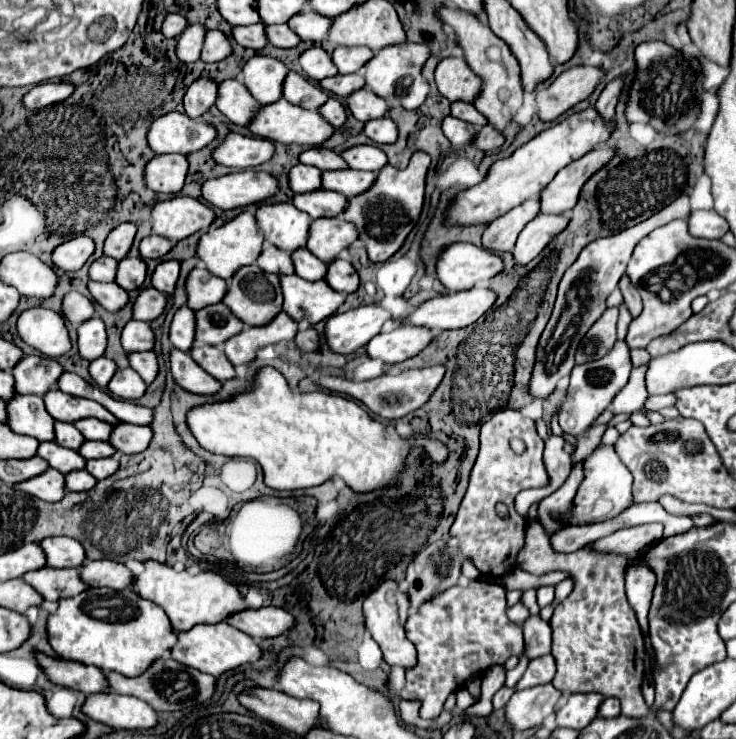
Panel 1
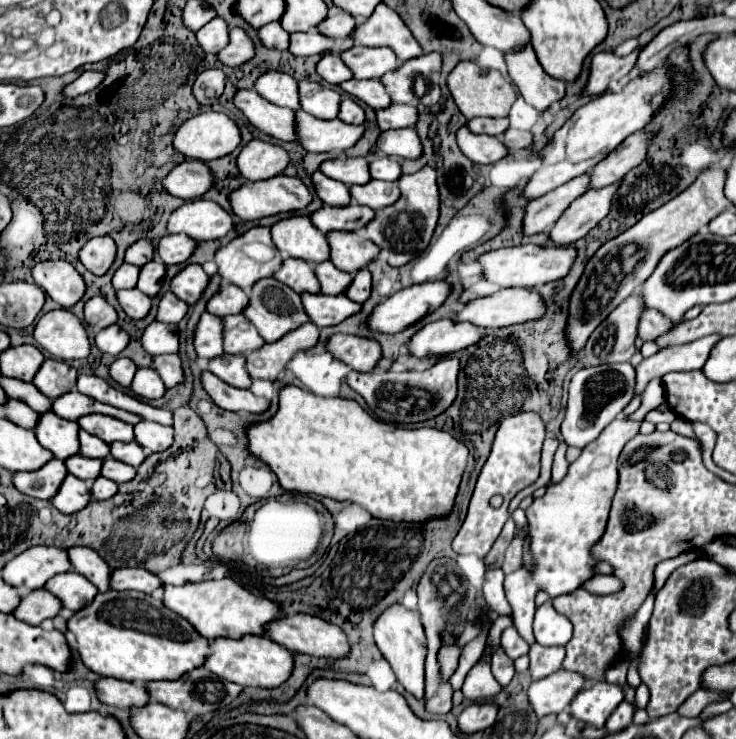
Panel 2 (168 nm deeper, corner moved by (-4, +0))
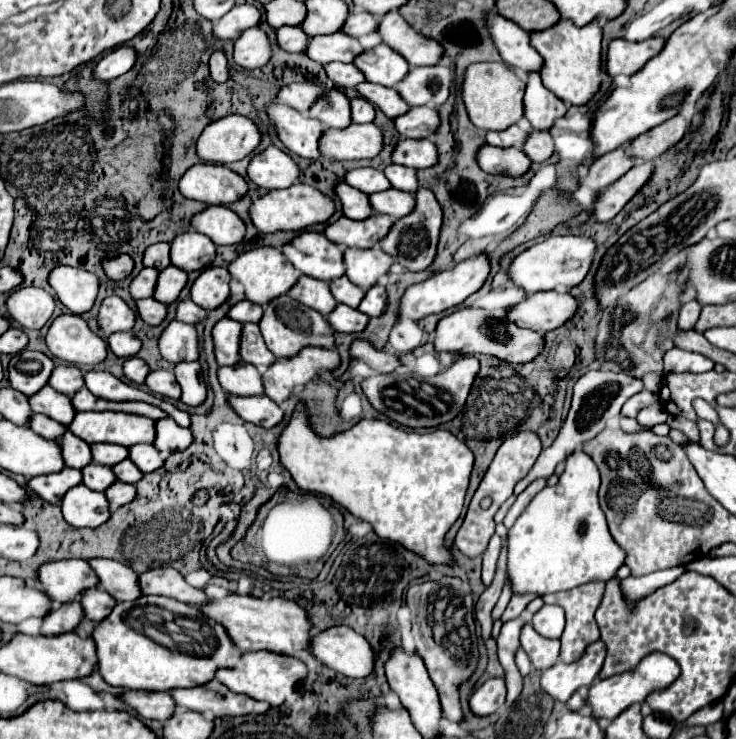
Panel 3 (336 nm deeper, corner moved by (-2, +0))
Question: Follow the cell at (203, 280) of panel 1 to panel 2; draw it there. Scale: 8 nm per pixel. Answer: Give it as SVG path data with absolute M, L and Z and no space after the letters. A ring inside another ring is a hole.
M230 285L228 289L222 289L218 295L214 295L210 301L208 301L208 313L212 315L218 315L218 317L226 317L226 315L238 315L242 313L246 307L248 307L248 295L236 287L236 285Z

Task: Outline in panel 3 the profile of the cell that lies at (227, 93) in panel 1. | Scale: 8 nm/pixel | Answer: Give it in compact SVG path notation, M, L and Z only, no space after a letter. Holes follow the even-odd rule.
M270 101L266 113L278 133L278 139L296 155L306 159L320 157L318 139L324 131L324 125L316 119L310 119L282 103Z

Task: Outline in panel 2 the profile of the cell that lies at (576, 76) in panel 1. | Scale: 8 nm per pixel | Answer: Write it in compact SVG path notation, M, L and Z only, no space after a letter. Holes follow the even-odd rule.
M642 47L634 49L630 55L624 55L624 57L618 57L612 51L596 53L592 57L592 71L590 71L590 79L588 79L588 87L586 87L584 95L600 95L608 89L610 81L618 81L618 79L630 75L636 69L640 51L642 51Z

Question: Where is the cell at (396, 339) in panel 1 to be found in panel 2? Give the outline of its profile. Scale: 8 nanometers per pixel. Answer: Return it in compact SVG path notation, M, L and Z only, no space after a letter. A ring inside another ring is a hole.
M438 319L424 325L410 341L410 351L416 357L444 357L476 345L484 333L466 321Z

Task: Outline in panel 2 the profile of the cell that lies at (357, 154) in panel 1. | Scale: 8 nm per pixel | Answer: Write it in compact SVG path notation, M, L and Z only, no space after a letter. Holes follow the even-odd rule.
M382 157L382 159L372 161L370 171L374 179L382 179L382 181L398 181L402 175L400 161L394 157Z

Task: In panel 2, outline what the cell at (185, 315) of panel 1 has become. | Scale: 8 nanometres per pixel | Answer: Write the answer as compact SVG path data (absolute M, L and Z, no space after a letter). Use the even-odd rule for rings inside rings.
M204 313L198 323L196 337L194 337L194 347L196 347L198 357L214 359L222 355L224 353L222 337L224 337L224 321L216 315Z

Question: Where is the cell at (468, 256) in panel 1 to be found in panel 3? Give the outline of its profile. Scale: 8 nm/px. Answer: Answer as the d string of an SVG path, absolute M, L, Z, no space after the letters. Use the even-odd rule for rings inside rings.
M550 235L550 237L546 237L546 241L536 243L532 247L528 247L526 251L522 251L520 255L516 255L512 259L506 275L516 287L524 289L526 293L536 293L536 291L570 293L570 287L578 285L584 279L584 275L588 273L594 249L596 249L596 245L588 237Z

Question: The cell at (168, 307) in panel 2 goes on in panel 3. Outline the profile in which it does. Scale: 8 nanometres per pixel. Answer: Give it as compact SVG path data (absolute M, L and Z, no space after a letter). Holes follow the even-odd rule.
M184 299L184 301L178 301L178 307L176 307L176 319L182 321L182 323L198 323L206 317L206 311L202 307L198 307L194 301L190 299Z

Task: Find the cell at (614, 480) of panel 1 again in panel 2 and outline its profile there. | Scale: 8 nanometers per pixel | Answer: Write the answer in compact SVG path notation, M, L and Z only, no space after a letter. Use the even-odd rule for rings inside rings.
M616 417L596 441L588 443L580 457L570 463L568 473L556 485L546 489L544 497L534 499L534 503L526 509L528 519L528 539L530 539L530 555L534 567L528 569L522 565L518 571L506 575L504 589L506 599L514 609L514 625L518 633L534 643L532 635L532 619L534 619L534 597L538 591L546 591L550 597L558 597L564 593L572 593L588 579L596 575L598 561L592 559L592 547L602 539L606 531L608 511L612 503L612 491L616 491L616 463L624 443L638 435L642 421L632 421L624 417Z

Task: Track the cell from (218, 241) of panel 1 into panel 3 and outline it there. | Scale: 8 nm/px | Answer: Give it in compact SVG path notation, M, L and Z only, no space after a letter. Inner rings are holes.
M254 247L250 251L244 251L226 269L230 271L230 275L236 281L240 281L244 285L246 299L250 299L252 303L258 303L258 305L266 305L270 299L286 293L296 283L296 279L300 275L290 265L290 261L282 255L282 251L276 247Z

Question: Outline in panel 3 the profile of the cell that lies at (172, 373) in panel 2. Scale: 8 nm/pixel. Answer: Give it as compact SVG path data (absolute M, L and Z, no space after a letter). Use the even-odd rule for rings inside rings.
M198 361L176 363L174 377L182 389L180 401L184 401L186 405L200 405L206 399L206 383L202 381L202 371Z

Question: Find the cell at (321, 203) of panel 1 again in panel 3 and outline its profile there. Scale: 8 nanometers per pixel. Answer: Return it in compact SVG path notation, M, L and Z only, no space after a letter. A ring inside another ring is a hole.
M374 213L370 215L370 219L362 219L362 221L340 217L338 221L326 227L324 235L336 245L368 249L374 247L382 237L386 237L390 227L392 227L392 219L382 213Z

